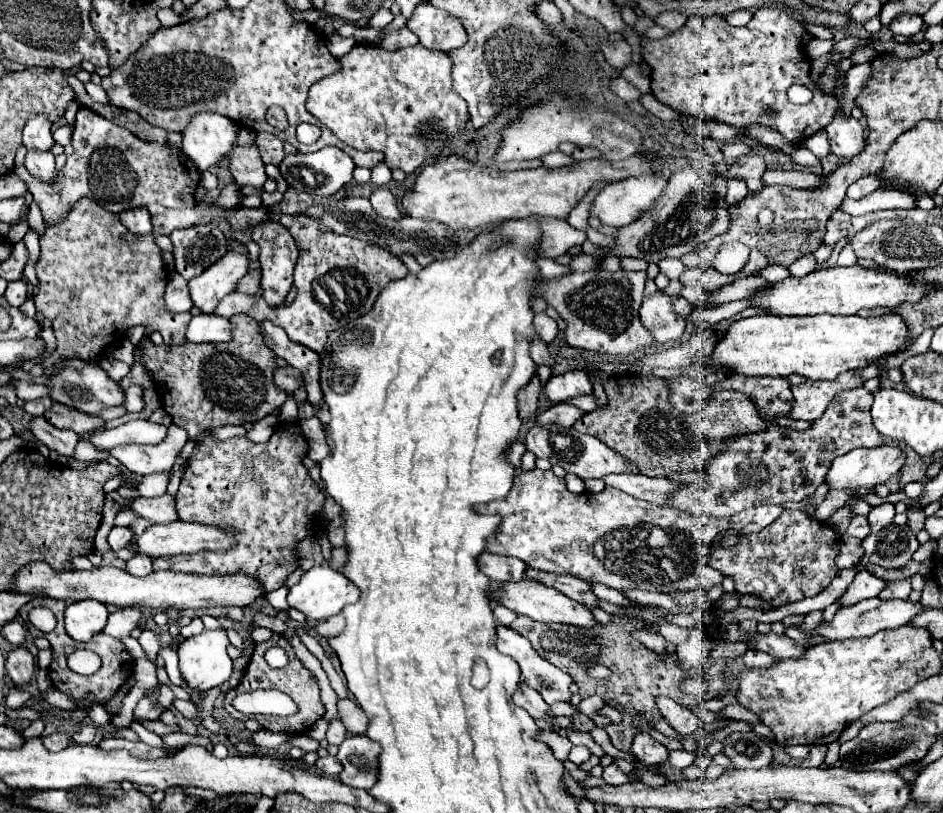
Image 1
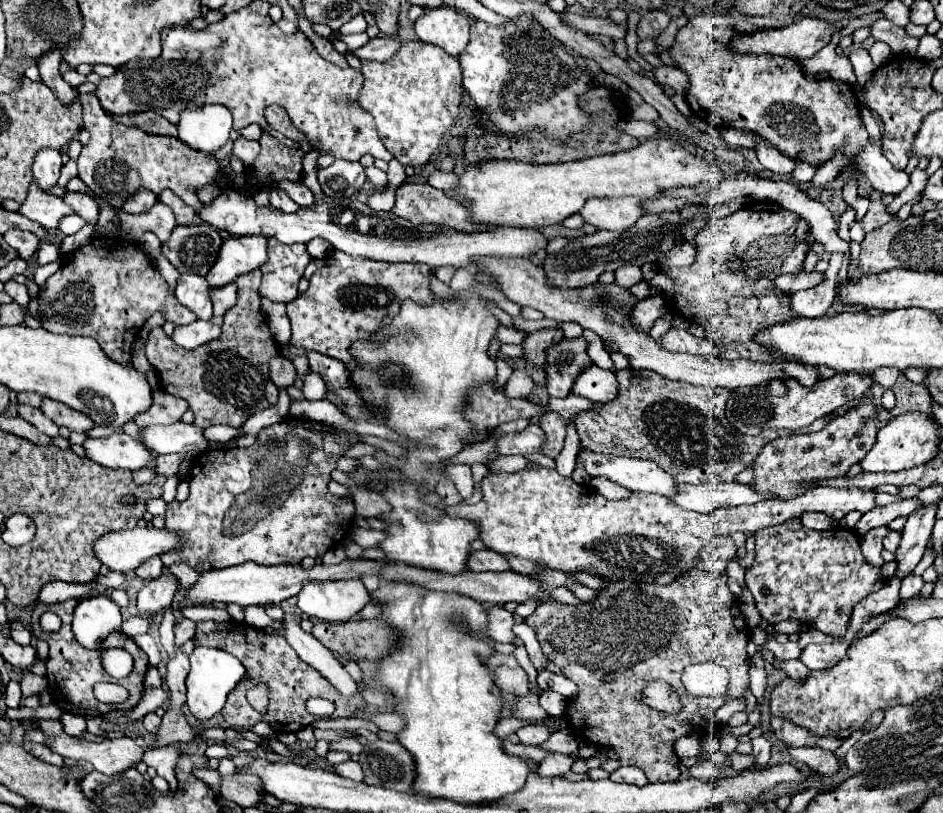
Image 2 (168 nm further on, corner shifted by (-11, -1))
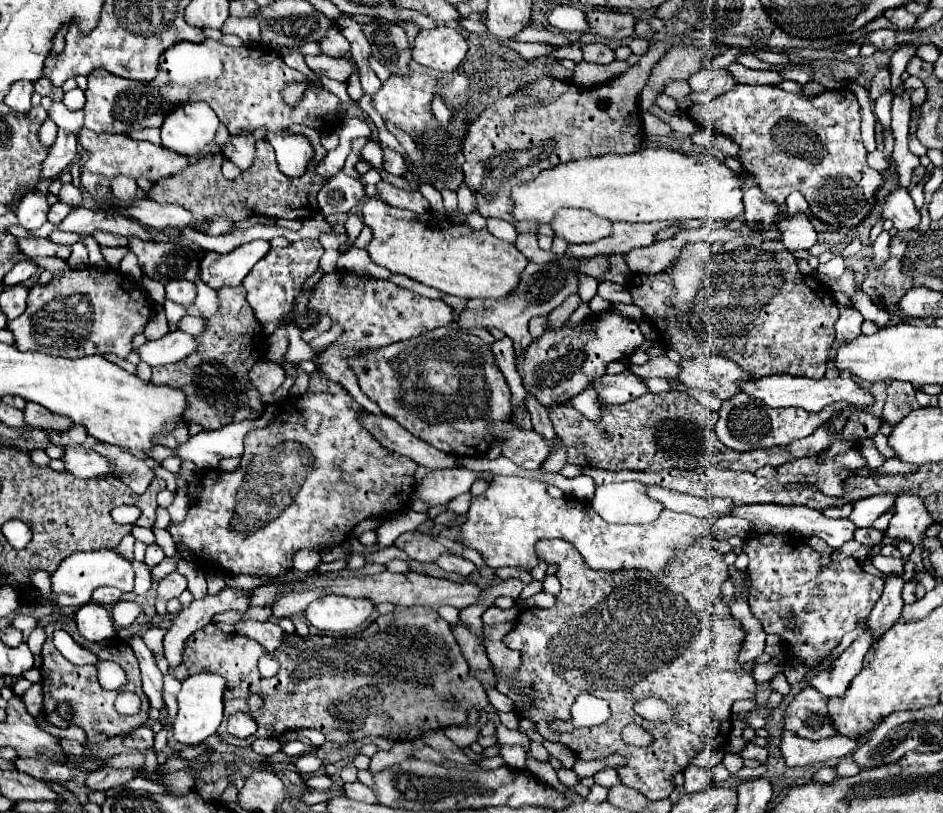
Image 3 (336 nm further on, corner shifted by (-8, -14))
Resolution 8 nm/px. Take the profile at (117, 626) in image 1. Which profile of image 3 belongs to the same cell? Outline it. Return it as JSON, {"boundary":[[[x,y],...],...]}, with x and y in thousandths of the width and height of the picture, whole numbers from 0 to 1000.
{"boundary":[[[182,704],[172,716],[168,716],[165,733],[172,738],[182,738],[182,736],[189,736],[195,726],[197,726],[197,711],[191,708],[189,704]]]}

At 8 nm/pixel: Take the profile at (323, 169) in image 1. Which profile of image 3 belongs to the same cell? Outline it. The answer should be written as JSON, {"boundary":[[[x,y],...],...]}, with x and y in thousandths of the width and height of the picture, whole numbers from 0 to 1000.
{"boundary":[[[365,212],[352,216],[346,224],[346,229],[341,229],[337,236],[339,261],[344,266],[350,266],[354,261],[371,261],[384,244],[386,244],[386,226],[367,216]]]}

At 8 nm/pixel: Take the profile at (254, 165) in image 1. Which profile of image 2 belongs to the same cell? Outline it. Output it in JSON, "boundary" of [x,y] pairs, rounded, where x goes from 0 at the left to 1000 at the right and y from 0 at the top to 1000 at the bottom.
{"boundary":[[[253,169],[247,176],[247,191],[256,193],[256,198],[260,200],[260,205],[264,205],[268,200],[268,196],[273,193],[273,188],[275,188],[275,176],[273,173],[264,173],[260,169]]]}

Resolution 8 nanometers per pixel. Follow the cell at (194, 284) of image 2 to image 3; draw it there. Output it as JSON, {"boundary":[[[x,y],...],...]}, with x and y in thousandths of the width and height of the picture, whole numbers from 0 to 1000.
{"boundary":[[[182,344],[176,349],[176,367],[191,374],[195,381],[199,381],[199,379],[204,379],[204,374],[208,369],[208,352],[206,352],[206,347]]]}

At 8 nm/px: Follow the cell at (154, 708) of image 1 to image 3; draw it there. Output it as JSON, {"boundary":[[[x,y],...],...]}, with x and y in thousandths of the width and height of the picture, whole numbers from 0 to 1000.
{"boundary":[[[148,893],[131,905],[131,918],[138,923],[157,925],[163,918],[163,900],[159,893]]]}

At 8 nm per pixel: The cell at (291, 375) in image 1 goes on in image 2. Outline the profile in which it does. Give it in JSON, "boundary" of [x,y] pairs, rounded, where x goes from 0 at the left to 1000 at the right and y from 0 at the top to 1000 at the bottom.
{"boundary":[[[300,437],[290,439],[290,444],[285,444],[285,466],[294,474],[294,476],[306,476],[313,469],[313,451],[306,442],[302,442]]]}

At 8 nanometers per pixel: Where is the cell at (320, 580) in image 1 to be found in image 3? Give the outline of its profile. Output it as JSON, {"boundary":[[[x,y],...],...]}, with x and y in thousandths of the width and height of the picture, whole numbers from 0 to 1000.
{"boundary":[[[344,733],[327,743],[322,760],[339,777],[365,777],[380,772],[397,750],[397,743],[388,736]]]}

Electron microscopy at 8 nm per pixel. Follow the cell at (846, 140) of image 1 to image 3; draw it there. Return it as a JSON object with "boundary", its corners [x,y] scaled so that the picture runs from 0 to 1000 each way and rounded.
{"boundary":[[[950,231],[942,239],[942,244],[935,251],[935,266],[946,271],[948,280],[952,283],[973,280],[976,276],[976,263],[961,231]]]}

